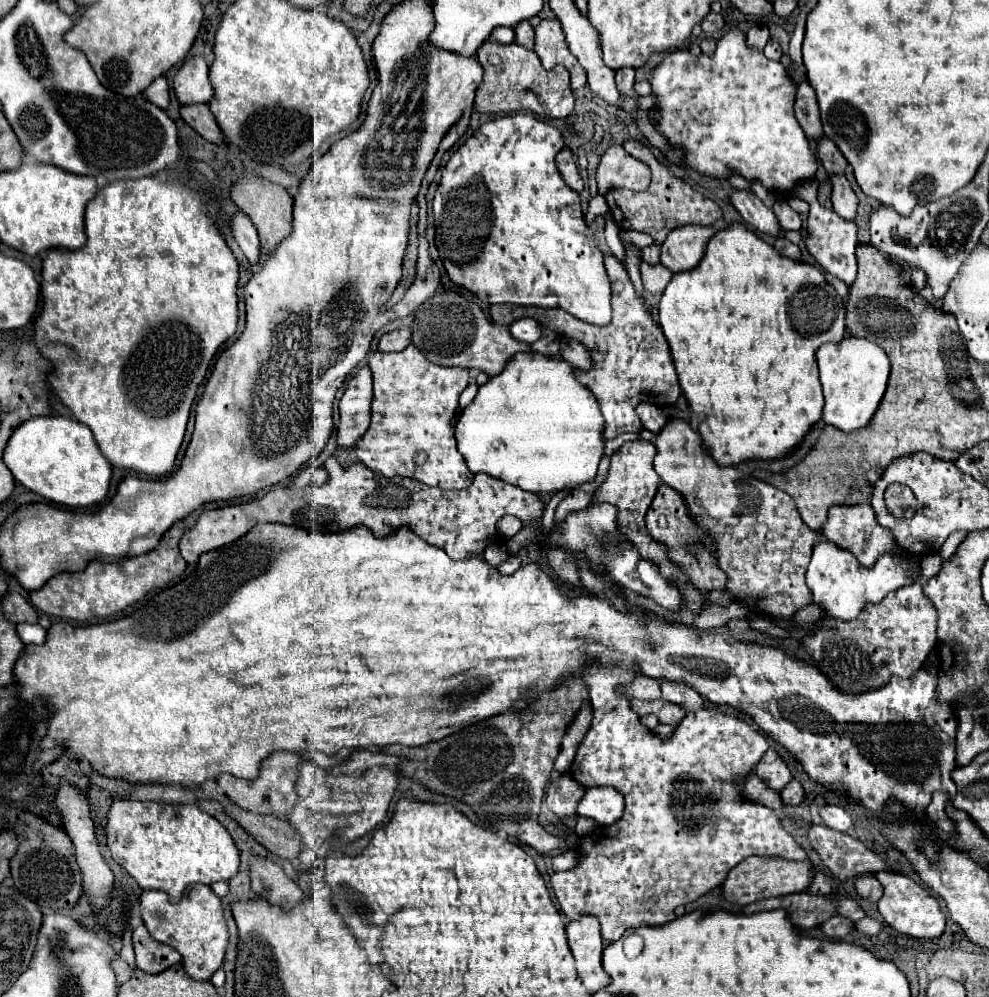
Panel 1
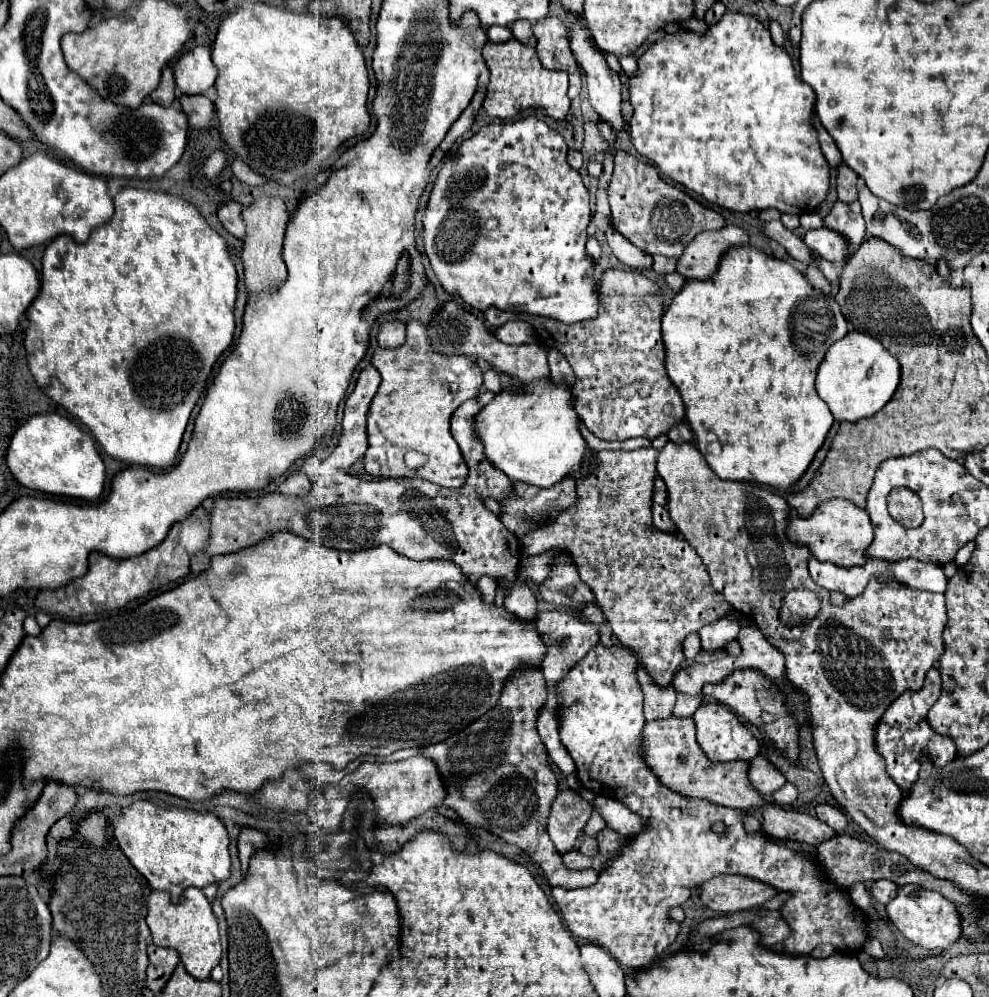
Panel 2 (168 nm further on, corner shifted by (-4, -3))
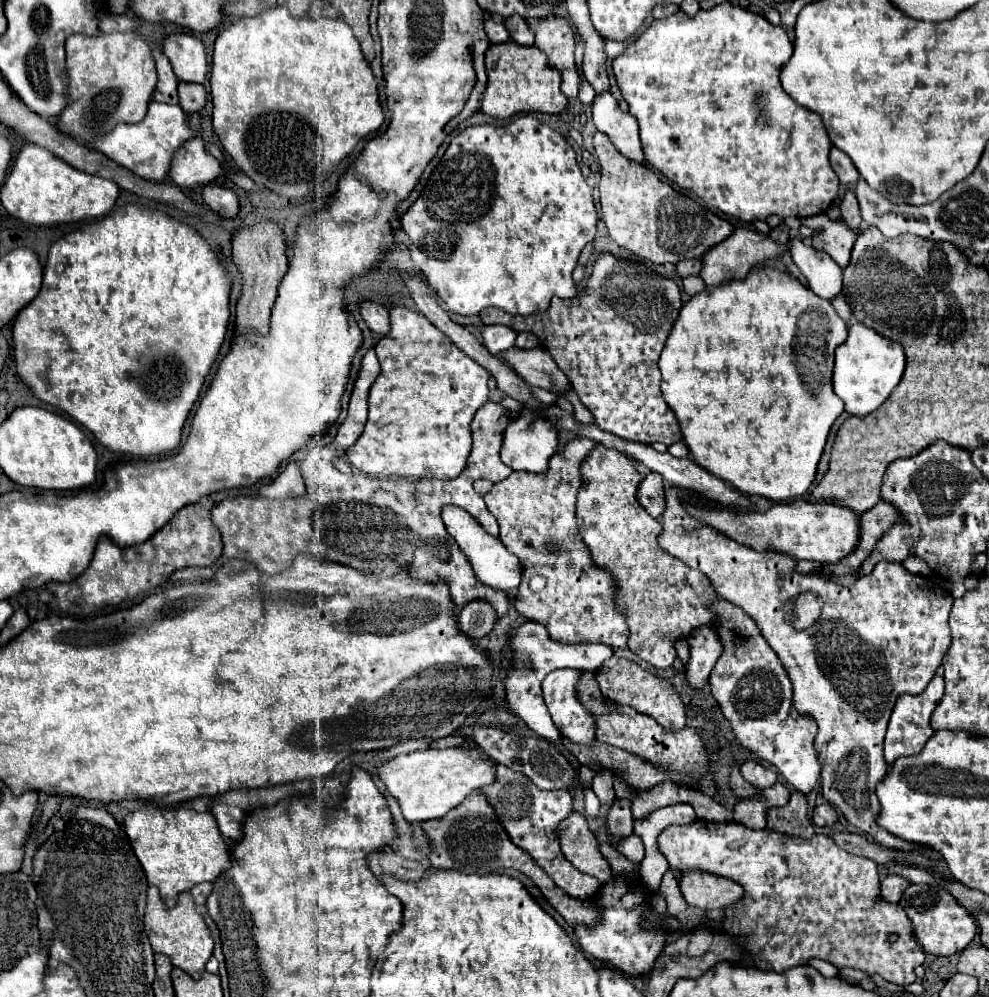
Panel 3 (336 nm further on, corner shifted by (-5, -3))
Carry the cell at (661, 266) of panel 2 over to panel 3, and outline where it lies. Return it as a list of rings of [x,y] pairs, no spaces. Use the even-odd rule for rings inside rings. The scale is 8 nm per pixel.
[[[686,259],[686,261],[680,261],[676,265],[676,273],[682,275],[682,277],[688,277],[688,275],[698,275],[702,269],[702,261],[692,261],[692,259]]]

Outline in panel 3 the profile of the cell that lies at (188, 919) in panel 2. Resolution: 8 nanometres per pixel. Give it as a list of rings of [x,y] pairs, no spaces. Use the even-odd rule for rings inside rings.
[[[148,887],[146,895],[148,895],[148,899],[146,899],[146,913],[144,913],[144,929],[146,929],[146,935],[150,939],[154,953],[162,953],[162,955],[170,957],[174,967],[186,971],[192,979],[200,979],[206,961],[212,957],[214,941],[210,937],[210,931],[202,919],[202,915],[196,911],[192,895],[188,891],[180,893],[178,903],[172,909],[168,909],[162,903],[158,887]]]

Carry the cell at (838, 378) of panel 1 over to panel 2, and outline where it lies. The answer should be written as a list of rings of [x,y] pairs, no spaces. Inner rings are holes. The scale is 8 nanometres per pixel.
[[[851,331],[829,347],[827,357],[817,369],[817,393],[829,405],[837,421],[855,423],[875,415],[895,393],[899,385],[897,359],[871,335]]]

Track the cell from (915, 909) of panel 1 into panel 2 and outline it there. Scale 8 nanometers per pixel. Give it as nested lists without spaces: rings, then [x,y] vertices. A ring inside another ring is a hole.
[[[905,885],[897,889],[895,899],[887,903],[887,917],[889,921],[915,945],[927,947],[927,949],[947,949],[953,945],[959,937],[959,915],[955,905],[945,899],[943,895],[923,889],[919,885]]]

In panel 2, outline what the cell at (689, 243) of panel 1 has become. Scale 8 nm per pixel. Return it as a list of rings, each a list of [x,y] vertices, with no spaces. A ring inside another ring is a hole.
[[[735,225],[719,231],[703,231],[685,247],[677,261],[677,273],[685,279],[709,279],[715,273],[721,255],[733,245],[747,245],[747,241],[747,233]]]

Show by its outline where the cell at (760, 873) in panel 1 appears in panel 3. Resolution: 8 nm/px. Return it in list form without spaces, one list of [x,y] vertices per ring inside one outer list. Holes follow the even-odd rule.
[[[684,871],[678,881],[678,887],[690,905],[700,907],[704,911],[728,907],[742,899],[744,893],[738,883],[728,881],[726,877],[700,871]]]

